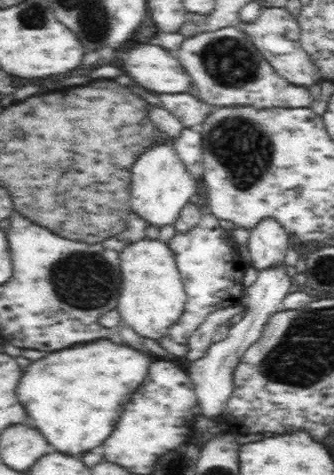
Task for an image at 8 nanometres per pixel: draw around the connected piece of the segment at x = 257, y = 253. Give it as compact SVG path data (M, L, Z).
M263 218L250 231L245 244L249 249L252 265L263 270L283 262L289 249L289 235L275 218Z

